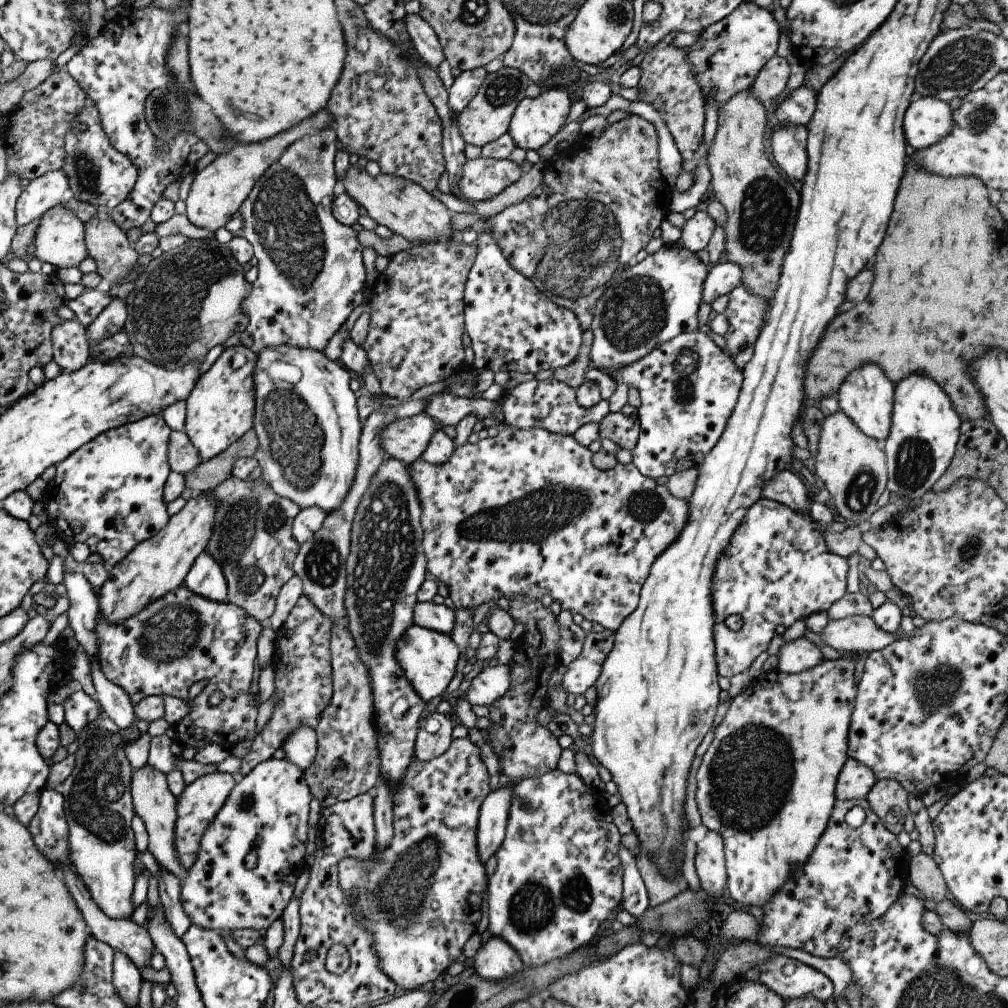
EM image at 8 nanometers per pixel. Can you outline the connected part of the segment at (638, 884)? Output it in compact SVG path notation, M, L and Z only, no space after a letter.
M617 847L619 862L622 865L622 894L620 908L634 918L641 917L649 907L647 892L635 867L635 859L627 848Z

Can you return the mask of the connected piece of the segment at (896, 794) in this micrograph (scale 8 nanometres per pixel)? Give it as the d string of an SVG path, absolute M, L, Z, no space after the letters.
M878 780L865 795L869 808L879 817L891 834L901 832L907 807L908 792L896 780Z

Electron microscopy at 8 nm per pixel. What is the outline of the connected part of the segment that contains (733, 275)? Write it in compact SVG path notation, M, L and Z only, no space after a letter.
M718 262L712 266L709 265L708 272L701 288L700 302L711 306L711 302L728 294L731 289L738 287L741 281L741 268L737 264L729 262Z

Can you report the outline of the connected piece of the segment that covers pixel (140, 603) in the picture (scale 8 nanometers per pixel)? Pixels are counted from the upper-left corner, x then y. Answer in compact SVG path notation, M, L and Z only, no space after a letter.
M203 491L192 496L177 514L170 516L167 524L147 540L137 544L133 550L115 566L107 568L107 578L97 591L98 615L107 624L123 624L135 616L143 606L159 600L167 592L182 585L191 564L201 552L211 536L213 514L217 510L215 498Z

